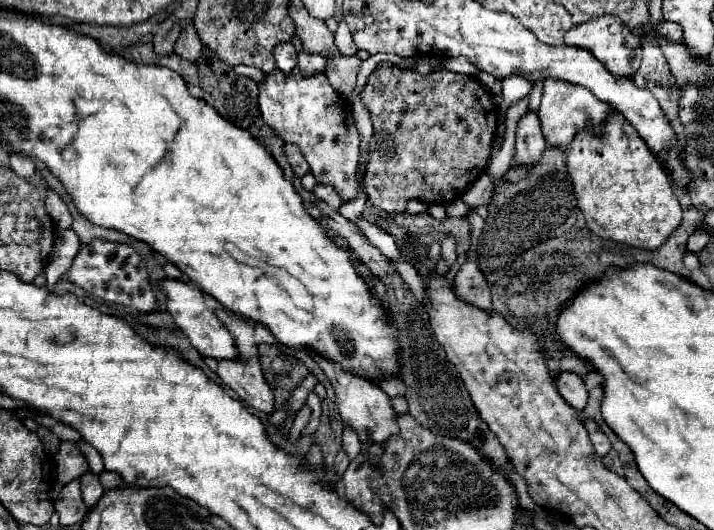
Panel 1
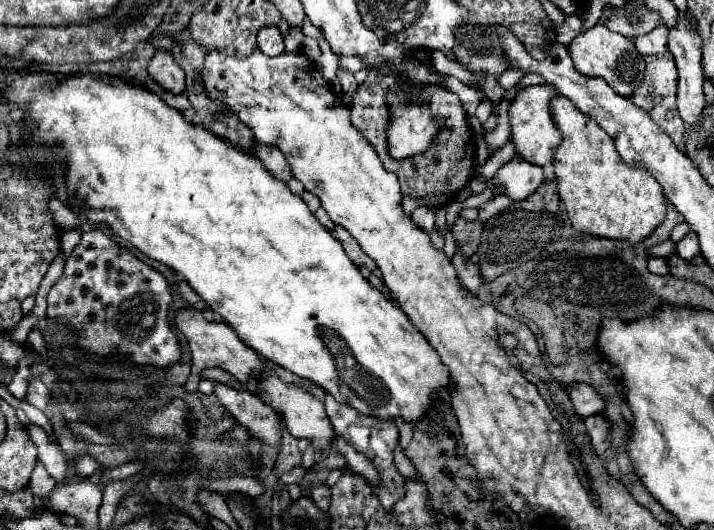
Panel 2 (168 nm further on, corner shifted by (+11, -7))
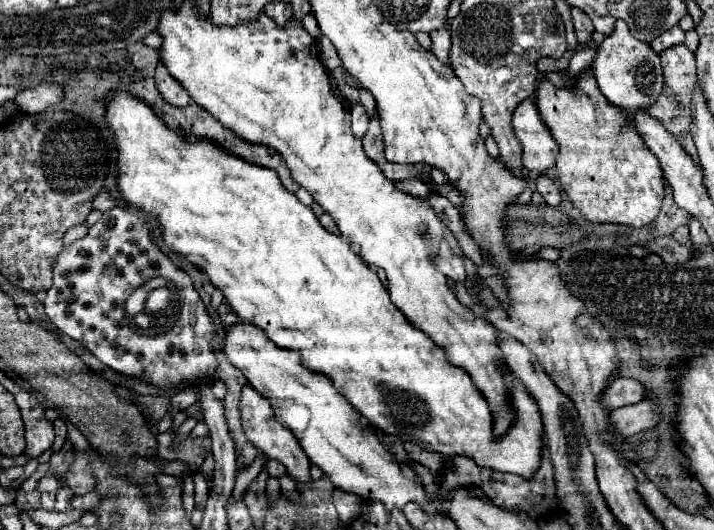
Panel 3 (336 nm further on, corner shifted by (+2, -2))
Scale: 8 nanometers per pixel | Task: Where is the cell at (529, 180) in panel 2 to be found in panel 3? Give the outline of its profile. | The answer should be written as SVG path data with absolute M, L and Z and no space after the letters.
M537 178L537 192L545 198L545 204L559 206L561 204L561 192L549 178Z

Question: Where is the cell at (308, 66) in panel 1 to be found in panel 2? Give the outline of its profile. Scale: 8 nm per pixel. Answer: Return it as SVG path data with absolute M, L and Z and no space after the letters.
M290 29L288 37L284 39L286 41L286 53L298 53L300 51L300 45L302 45L302 39L304 39L304 33L302 31Z

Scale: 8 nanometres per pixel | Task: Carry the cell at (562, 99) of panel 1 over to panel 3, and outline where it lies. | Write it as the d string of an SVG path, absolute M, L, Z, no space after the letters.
M525 100L517 106L513 114L513 130L523 146L523 162L529 172L543 172L555 166L559 146L543 124L533 100Z

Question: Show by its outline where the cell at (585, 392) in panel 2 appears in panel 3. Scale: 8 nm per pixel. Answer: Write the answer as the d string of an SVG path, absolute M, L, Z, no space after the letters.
M615 378L603 394L603 404L611 406L611 410L615 410L621 406L637 404L637 402L645 400L647 394L649 394L649 388L643 386L639 380Z

